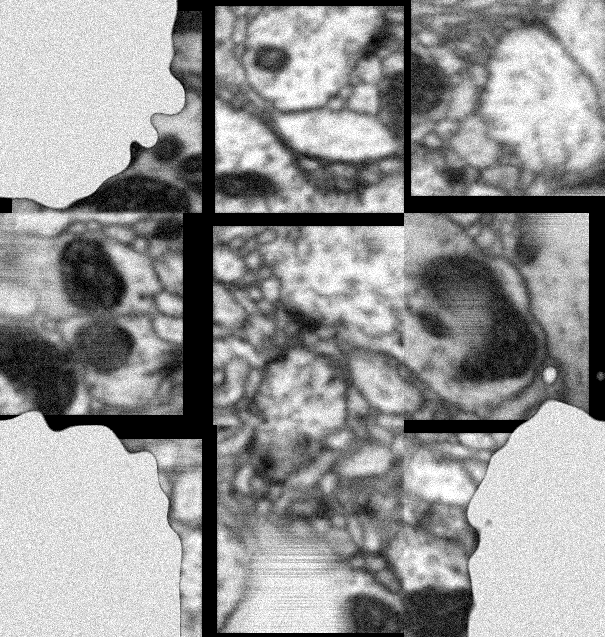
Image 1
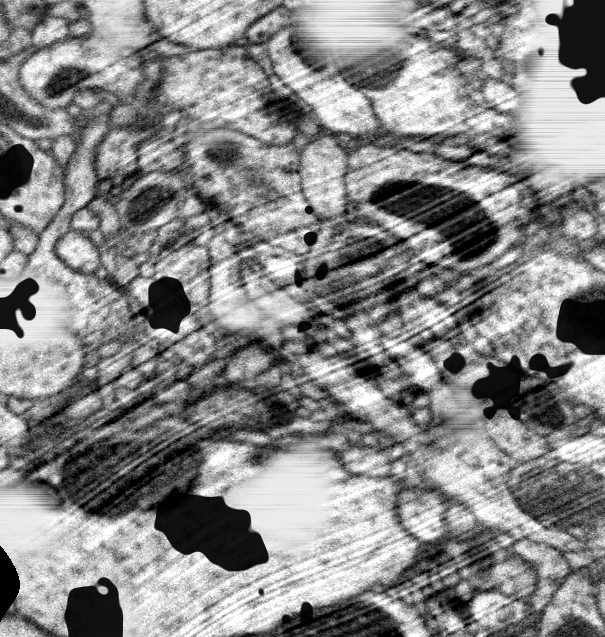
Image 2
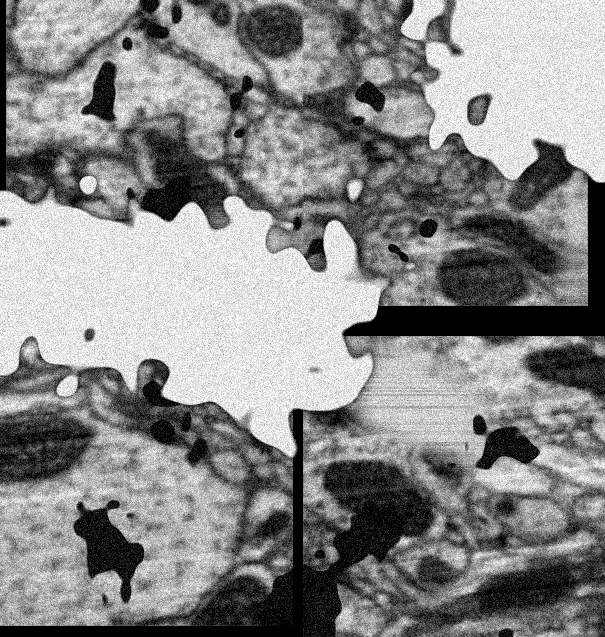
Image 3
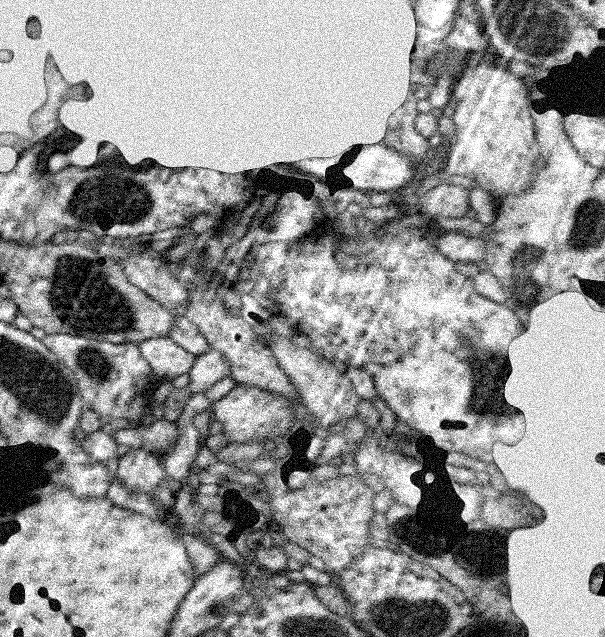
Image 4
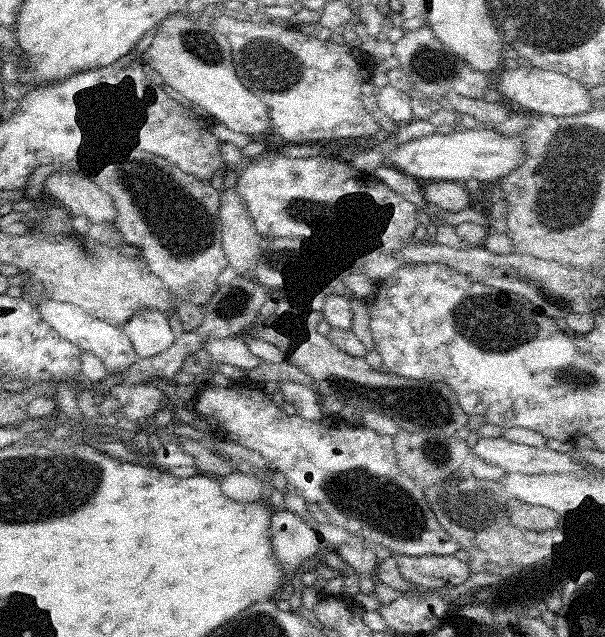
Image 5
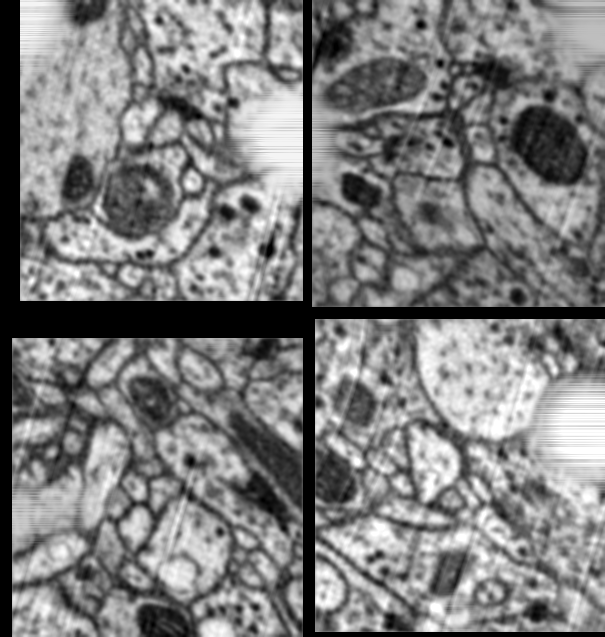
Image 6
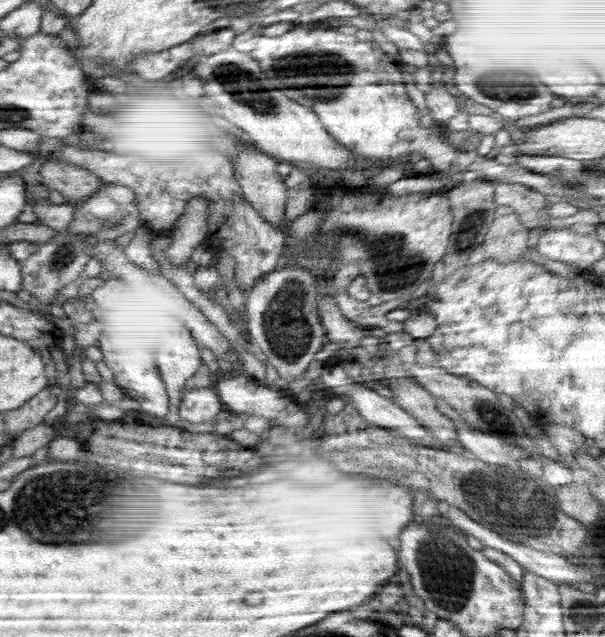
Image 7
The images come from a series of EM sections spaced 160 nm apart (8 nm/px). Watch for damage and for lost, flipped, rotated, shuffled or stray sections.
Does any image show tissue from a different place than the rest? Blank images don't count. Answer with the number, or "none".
6

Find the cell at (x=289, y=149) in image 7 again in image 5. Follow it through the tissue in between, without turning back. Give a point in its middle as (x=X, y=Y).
(x=193, y=59)

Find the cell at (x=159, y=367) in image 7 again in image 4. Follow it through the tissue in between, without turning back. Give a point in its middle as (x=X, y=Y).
(x=167, y=361)

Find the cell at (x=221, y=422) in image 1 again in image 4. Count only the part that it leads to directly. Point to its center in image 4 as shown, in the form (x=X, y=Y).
(x=158, y=438)

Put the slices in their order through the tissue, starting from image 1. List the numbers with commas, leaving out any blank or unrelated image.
1, 4, 3, 5, 2, 7

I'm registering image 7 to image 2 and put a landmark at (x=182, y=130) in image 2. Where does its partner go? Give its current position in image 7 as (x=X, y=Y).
(x=106, y=166)

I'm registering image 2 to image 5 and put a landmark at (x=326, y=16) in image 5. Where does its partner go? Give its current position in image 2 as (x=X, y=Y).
(x=419, y=11)

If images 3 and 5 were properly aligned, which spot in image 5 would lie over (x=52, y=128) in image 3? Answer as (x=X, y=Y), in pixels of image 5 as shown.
(x=42, y=161)

